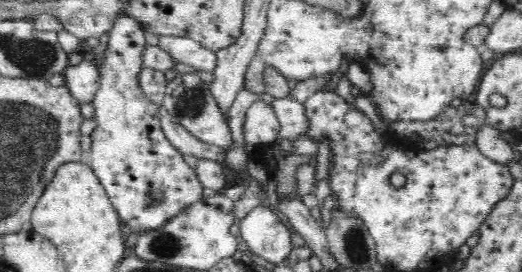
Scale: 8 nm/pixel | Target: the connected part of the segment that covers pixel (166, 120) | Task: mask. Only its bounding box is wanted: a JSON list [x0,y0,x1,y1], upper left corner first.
[160,107,226,164]

